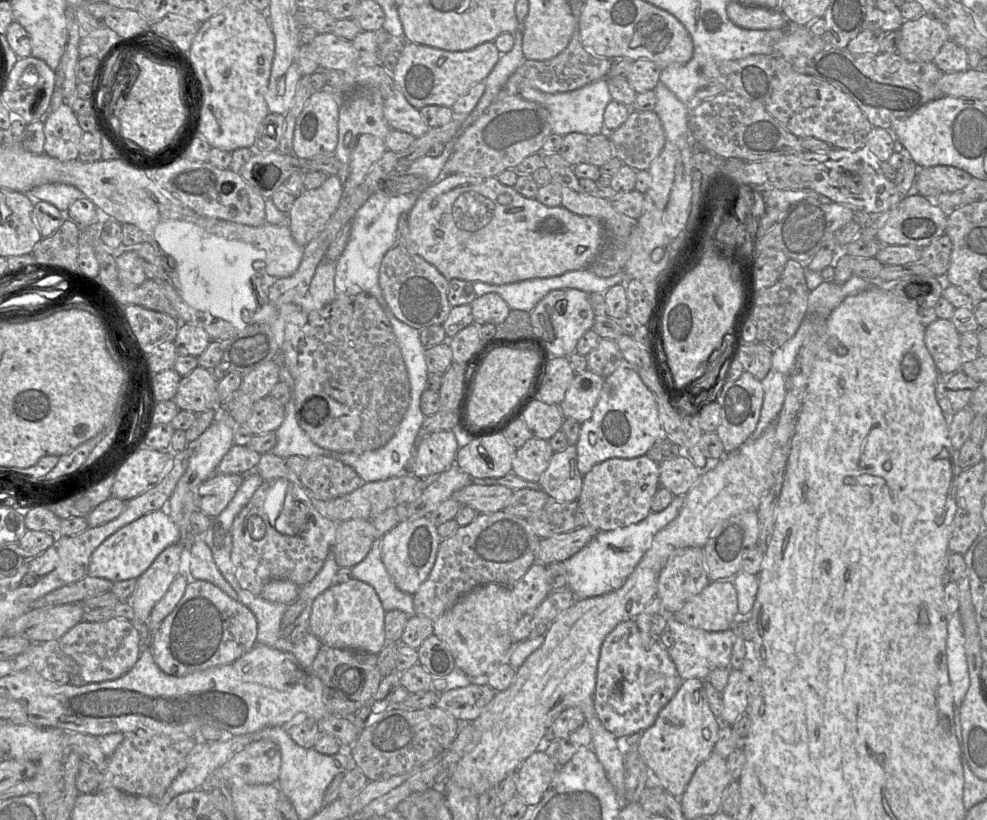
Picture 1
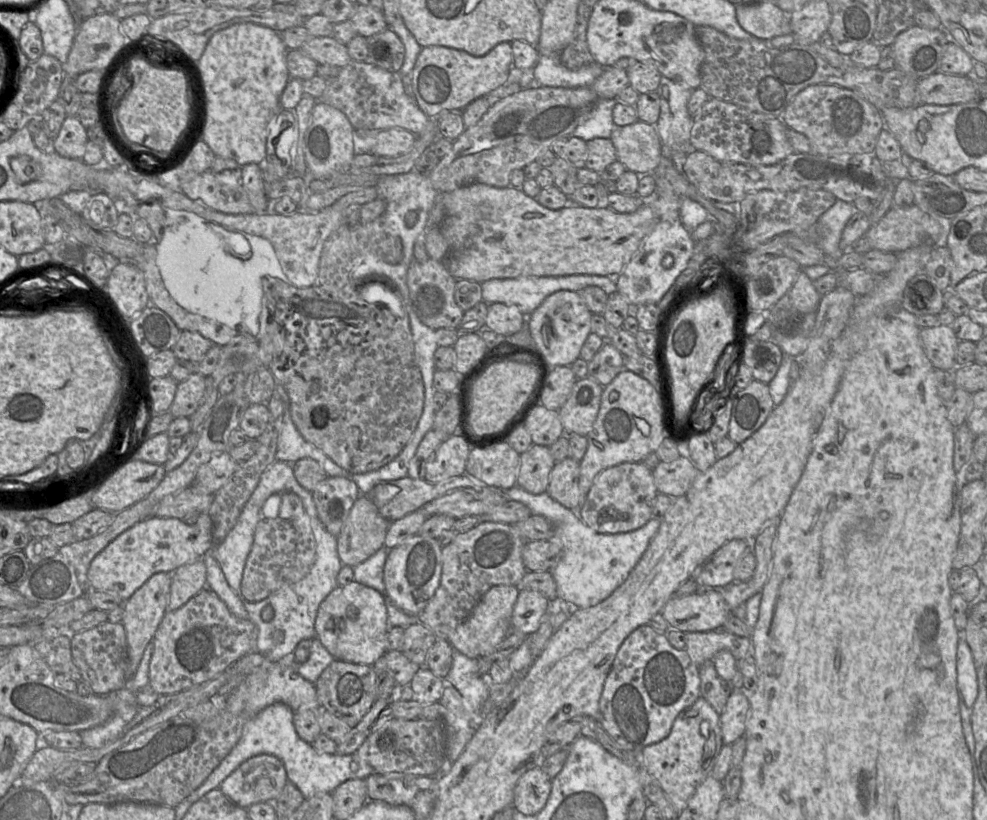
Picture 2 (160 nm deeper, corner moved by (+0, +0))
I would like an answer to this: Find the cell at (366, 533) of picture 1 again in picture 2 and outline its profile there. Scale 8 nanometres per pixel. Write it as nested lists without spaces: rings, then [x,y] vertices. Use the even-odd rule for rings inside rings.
[[[367,495],[354,502],[337,536],[337,551],[345,566],[355,567],[384,546],[390,521],[383,518]]]

